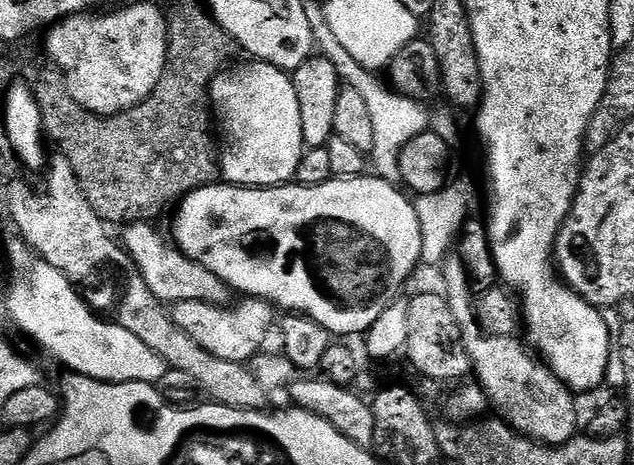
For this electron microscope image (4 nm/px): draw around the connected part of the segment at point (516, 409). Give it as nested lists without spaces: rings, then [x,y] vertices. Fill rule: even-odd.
[[[446,258],[443,270],[445,270],[445,283],[449,286],[447,298],[451,305],[451,313],[455,313],[455,321],[461,330],[463,345],[467,345],[467,353],[473,362],[472,374],[475,379],[477,375],[478,380],[476,379],[476,382],[485,392],[488,406],[493,411],[494,409],[497,410],[494,412],[504,419],[513,430],[529,439],[534,439],[536,443],[548,443],[550,447],[560,447],[562,443],[575,438],[579,428],[577,428],[577,403],[573,400],[576,399],[574,392],[570,391],[564,383],[560,383],[544,362],[524,342],[521,344],[517,337],[486,333],[482,329],[481,324],[477,321],[475,299],[469,290],[469,279],[465,276],[465,267],[460,258]]]

